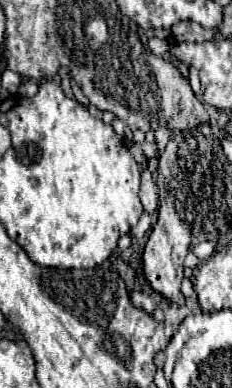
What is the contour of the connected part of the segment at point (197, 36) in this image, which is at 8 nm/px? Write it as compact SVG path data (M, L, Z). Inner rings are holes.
M180 22L172 26L172 36L176 42L204 42L206 38L214 38L216 30L204 30L202 26L194 22Z

